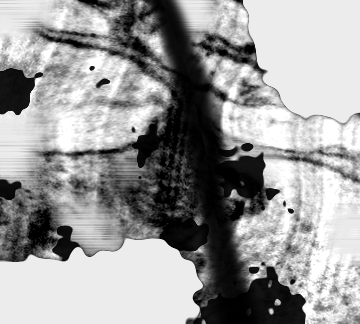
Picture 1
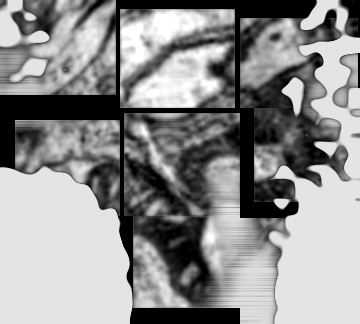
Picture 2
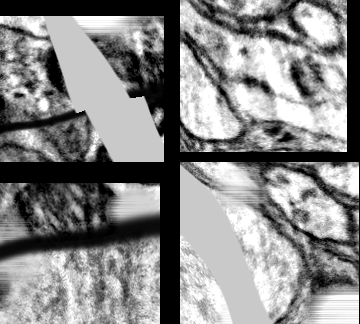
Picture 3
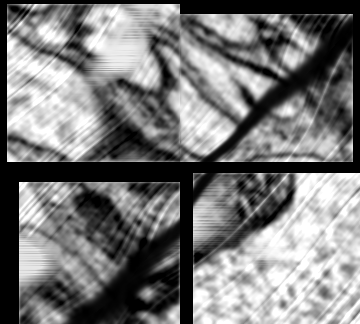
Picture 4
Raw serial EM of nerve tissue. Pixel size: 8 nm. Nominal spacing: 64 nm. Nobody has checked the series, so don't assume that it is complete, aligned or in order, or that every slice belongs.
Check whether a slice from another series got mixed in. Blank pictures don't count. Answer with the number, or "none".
none

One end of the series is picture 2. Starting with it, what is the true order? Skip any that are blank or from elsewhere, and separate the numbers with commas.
2, 4, 3, 1

